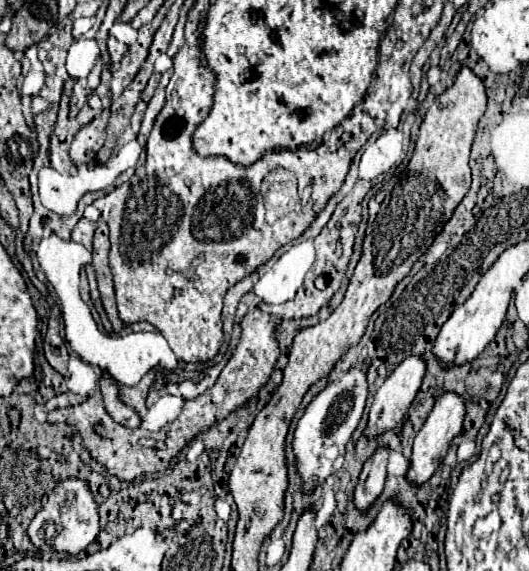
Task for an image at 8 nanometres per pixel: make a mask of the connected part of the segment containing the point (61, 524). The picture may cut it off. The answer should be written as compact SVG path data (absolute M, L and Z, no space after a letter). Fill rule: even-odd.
M65 479L55 485L47 503L33 517L27 533L29 533L29 539L35 543L35 547L41 551L51 551L53 547L55 551L77 555L97 539L99 529L101 529L99 505L95 503L89 485L83 479Z

